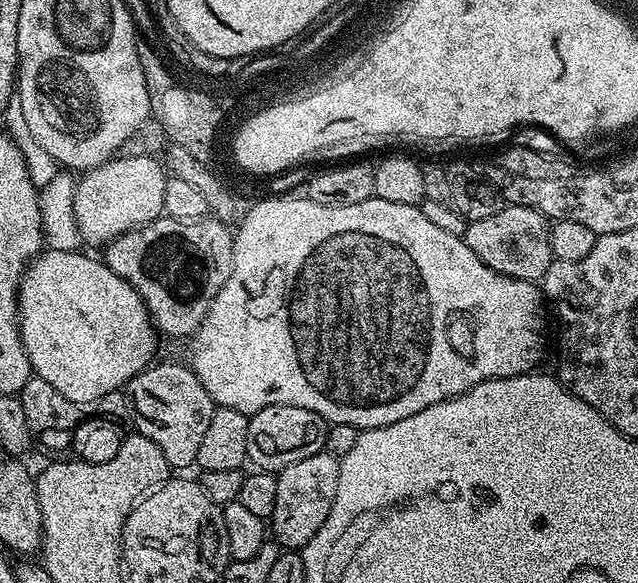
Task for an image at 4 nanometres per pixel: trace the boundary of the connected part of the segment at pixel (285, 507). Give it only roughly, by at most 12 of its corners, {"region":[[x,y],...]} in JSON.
{"region":[[338,457],[276,473],[271,536],[300,550],[333,505]]}

